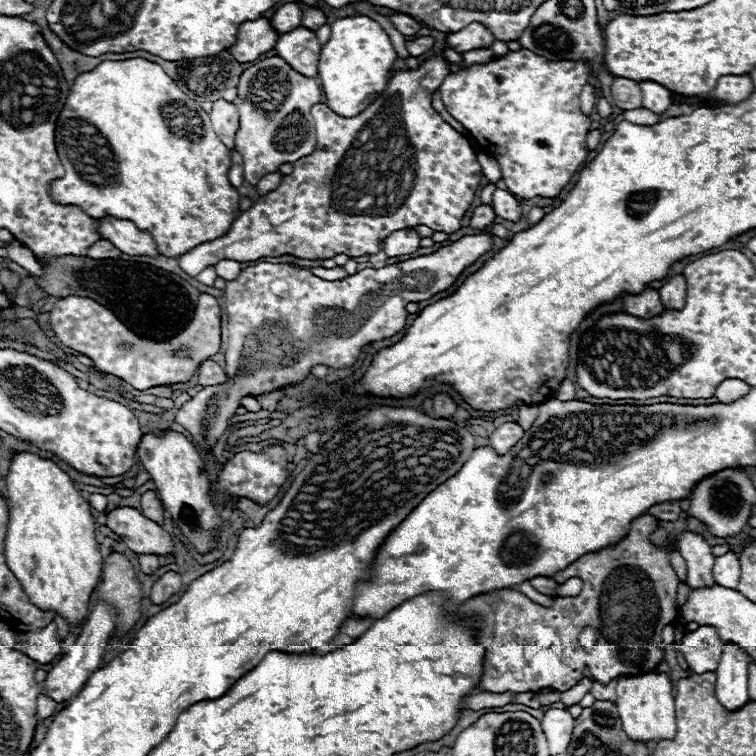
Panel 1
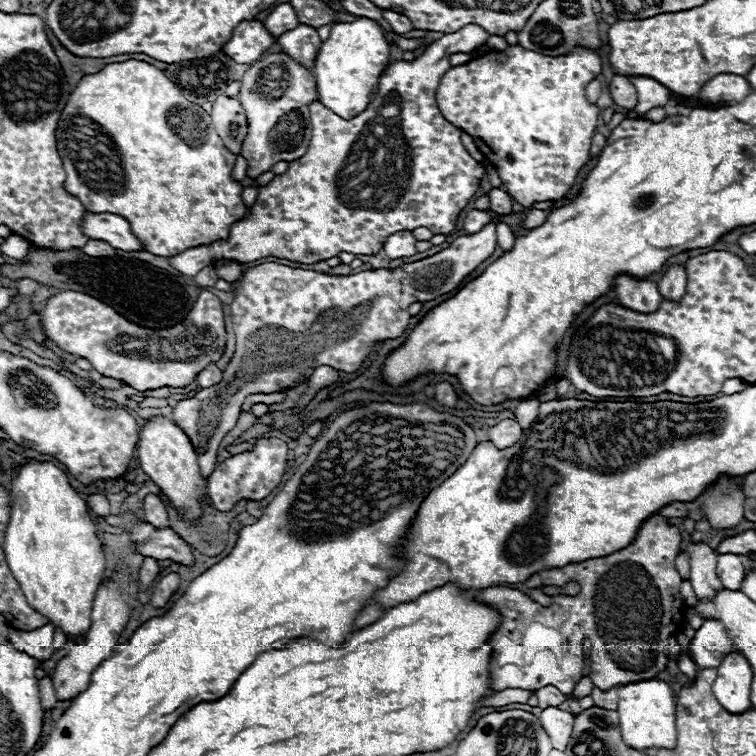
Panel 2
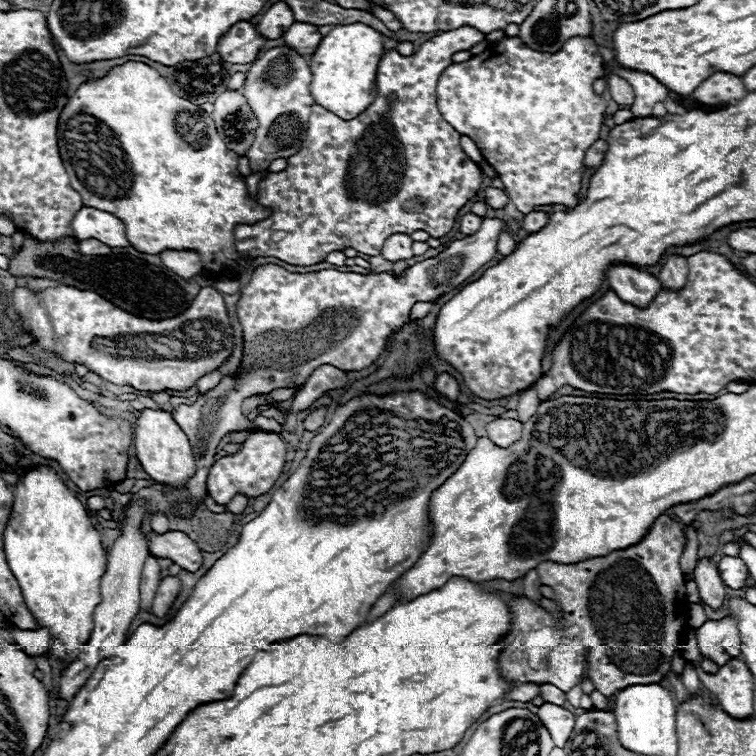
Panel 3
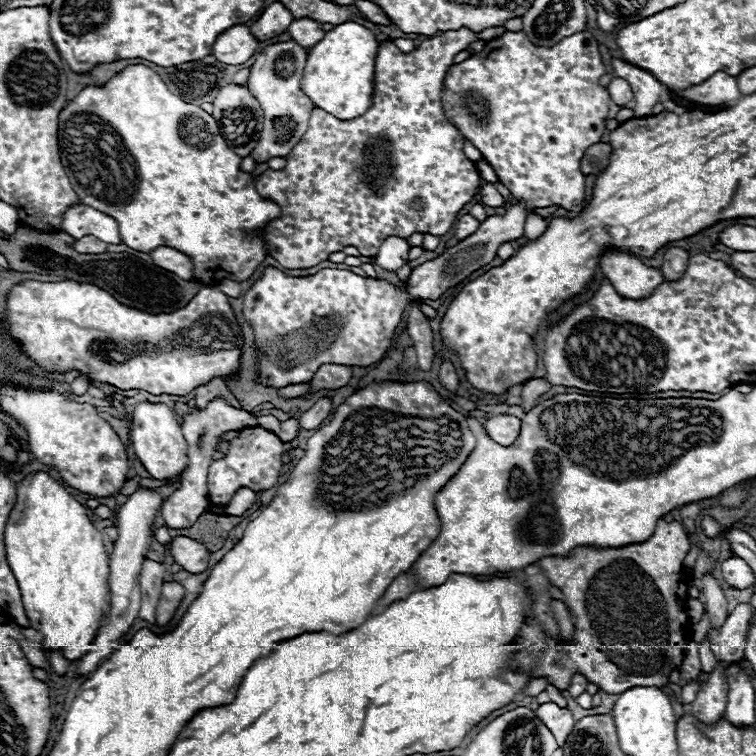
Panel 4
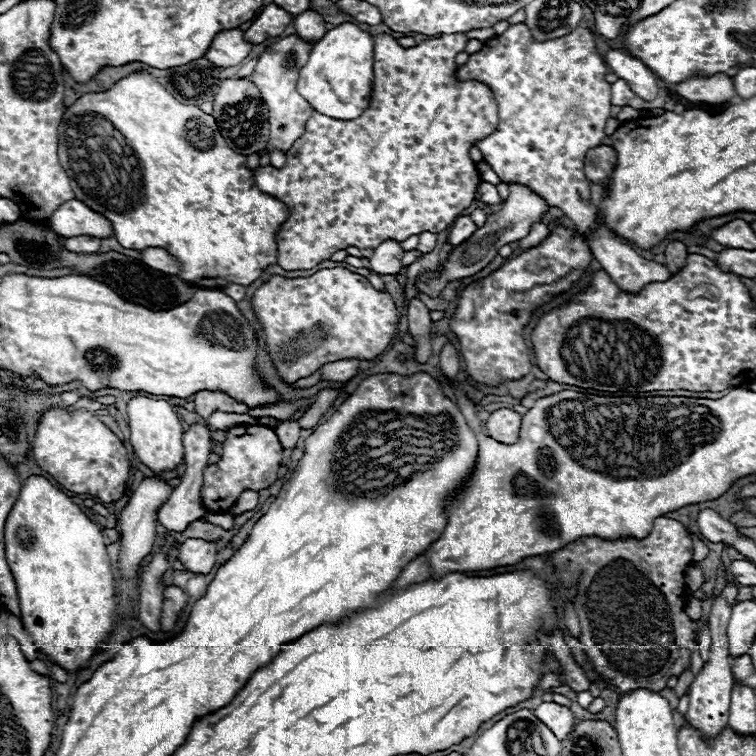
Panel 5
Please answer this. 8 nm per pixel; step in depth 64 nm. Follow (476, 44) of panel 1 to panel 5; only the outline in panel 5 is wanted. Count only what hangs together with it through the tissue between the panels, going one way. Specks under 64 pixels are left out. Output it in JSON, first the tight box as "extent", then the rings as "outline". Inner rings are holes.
{"extent":[142,32,498,274],"outline":[[[456,32],[456,34],[440,34],[434,36],[430,40],[420,42],[414,48],[402,48],[396,38],[388,36],[388,34],[378,34],[374,38],[374,86],[372,86],[372,96],[370,96],[370,106],[364,110],[362,116],[354,118],[354,120],[336,120],[330,116],[324,116],[320,112],[312,112],[312,116],[306,122],[306,132],[300,136],[300,140],[296,144],[292,144],[292,148],[286,152],[286,164],[282,168],[272,168],[272,166],[264,166],[264,168],[256,168],[254,170],[254,182],[256,186],[264,192],[270,194],[274,198],[278,198],[280,202],[284,202],[290,210],[290,216],[284,224],[280,224],[278,232],[276,232],[276,246],[278,246],[278,264],[284,270],[310,270],[312,266],[328,260],[336,250],[344,250],[348,246],[356,246],[364,258],[370,258],[374,254],[374,250],[388,238],[394,240],[406,240],[412,234],[422,234],[422,232],[444,232],[450,228],[450,224],[456,220],[456,216],[468,208],[474,200],[474,194],[478,190],[480,184],[480,174],[476,168],[476,162],[470,158],[468,148],[488,136],[496,124],[498,124],[498,112],[496,112],[496,102],[490,94],[490,90],[480,84],[480,82],[454,82],[454,78],[450,78],[450,72],[454,72],[458,66],[454,62],[458,52],[464,52],[466,44],[470,38],[466,38],[464,32]],[[146,248],[146,250],[142,250],[142,260],[150,268],[160,268],[162,272],[172,272],[172,274],[182,272],[182,264],[164,248]]]}

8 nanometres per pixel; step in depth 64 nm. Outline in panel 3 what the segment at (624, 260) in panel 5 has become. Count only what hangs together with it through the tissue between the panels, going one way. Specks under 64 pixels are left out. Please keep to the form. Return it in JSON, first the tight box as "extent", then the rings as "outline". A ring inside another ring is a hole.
{"extent":[608,264,660,308],"outline":[[[616,264],[608,270],[608,286],[616,292],[622,302],[638,308],[648,308],[660,292],[658,278],[644,270],[624,264]]]}

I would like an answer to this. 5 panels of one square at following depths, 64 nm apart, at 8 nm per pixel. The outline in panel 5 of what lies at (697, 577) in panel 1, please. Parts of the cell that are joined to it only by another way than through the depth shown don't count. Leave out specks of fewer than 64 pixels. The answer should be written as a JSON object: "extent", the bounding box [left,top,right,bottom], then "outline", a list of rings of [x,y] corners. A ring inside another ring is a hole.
{"extent":[686,596,732,736],"outline":[[[716,596],[710,610],[710,636],[712,636],[712,652],[710,662],[704,664],[692,686],[690,692],[690,706],[686,712],[686,722],[692,724],[706,736],[716,736],[728,724],[728,710],[730,710],[730,694],[732,694],[732,660],[728,656],[726,644],[726,626],[730,620],[730,606],[722,596]]]}

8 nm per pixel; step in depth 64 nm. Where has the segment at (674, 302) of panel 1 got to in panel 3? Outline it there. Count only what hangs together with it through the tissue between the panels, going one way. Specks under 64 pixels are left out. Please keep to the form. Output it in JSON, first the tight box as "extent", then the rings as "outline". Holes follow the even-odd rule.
{"extent":[658,256,688,292],"outline":[[[670,256],[666,260],[666,264],[662,266],[658,280],[660,280],[662,288],[678,292],[678,290],[684,288],[686,276],[688,276],[688,262],[686,262],[686,258],[682,258],[682,256]]]}

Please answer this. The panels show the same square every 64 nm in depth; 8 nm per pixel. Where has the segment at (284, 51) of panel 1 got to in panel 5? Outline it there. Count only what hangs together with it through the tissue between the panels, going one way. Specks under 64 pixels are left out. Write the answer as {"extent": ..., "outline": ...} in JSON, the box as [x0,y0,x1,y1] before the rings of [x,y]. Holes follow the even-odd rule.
{"extent":[294,10,328,42],"outline":[[[312,10],[296,16],[294,28],[296,28],[296,36],[300,36],[302,40],[308,40],[308,42],[320,40],[328,32],[324,18],[318,12],[312,12]]]}

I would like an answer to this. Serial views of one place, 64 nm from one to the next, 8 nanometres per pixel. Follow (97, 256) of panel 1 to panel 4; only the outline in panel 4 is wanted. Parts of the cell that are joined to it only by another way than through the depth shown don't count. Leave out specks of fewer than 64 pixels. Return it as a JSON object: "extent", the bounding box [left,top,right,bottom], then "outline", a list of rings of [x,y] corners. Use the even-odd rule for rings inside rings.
{"extent":[74,236,106,252],"outline":[[[84,236],[80,240],[74,240],[76,252],[106,252],[106,242],[94,238],[94,236]]]}

